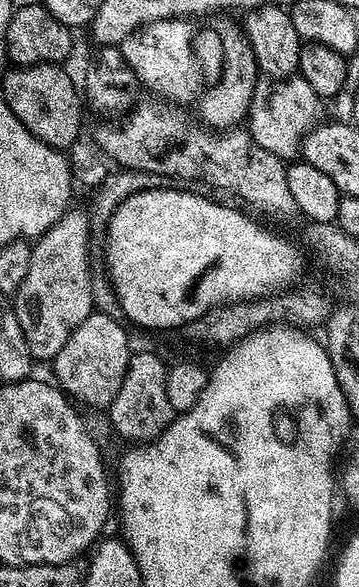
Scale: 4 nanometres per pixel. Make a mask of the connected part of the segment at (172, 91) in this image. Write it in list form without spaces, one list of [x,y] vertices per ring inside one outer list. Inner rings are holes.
[[[162,19],[146,23],[125,37],[125,41],[117,48],[118,54],[127,62],[142,86],[144,83],[149,90],[159,94],[156,96],[175,105],[187,105],[183,103],[189,102],[191,98],[194,100],[201,91],[195,47],[191,44],[195,39],[195,31],[189,24],[187,19]]]

